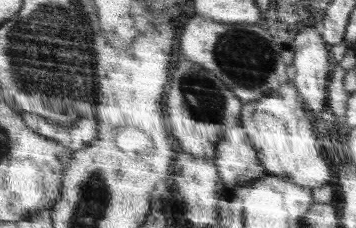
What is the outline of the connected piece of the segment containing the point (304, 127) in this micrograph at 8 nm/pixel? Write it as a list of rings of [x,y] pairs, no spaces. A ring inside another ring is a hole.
[[[291,79],[271,96],[254,101],[253,104],[246,103],[242,120],[268,173],[315,189],[329,185],[334,176],[331,164],[323,156],[322,143],[319,142],[315,126],[305,110],[306,106],[306,98],[300,93],[294,79]]]

